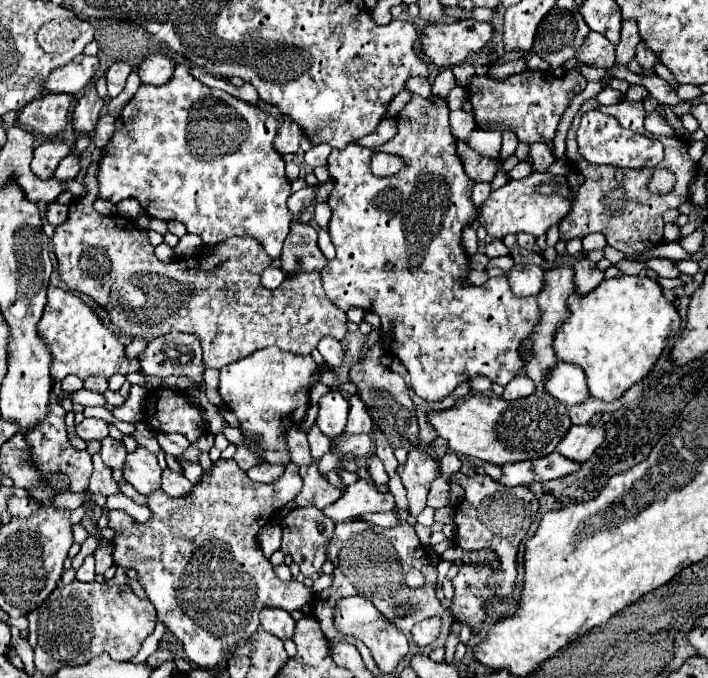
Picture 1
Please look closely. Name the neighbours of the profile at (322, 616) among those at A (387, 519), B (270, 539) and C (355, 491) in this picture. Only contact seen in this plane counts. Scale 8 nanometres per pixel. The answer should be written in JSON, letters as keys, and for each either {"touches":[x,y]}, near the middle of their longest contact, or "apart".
{"A":{"touches":[377,524]},"B":"apart","C":{"touches":[345,521]}}

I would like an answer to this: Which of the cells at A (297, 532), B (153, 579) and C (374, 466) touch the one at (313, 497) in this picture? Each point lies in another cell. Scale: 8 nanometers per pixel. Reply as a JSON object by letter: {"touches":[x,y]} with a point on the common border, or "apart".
{"A":{"touches":[310,505]},"B":{"touches":[301,483]},"C":"apart"}

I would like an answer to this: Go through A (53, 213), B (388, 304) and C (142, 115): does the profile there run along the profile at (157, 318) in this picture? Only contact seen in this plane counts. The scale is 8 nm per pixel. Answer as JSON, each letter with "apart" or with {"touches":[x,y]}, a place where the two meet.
{"A":{"touches":[66,218]},"B":{"touches":[327,296]},"C":{"touches":[252,238]}}

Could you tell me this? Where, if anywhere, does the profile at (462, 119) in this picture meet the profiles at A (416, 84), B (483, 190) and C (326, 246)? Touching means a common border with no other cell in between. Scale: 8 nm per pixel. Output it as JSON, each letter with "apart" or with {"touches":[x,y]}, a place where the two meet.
{"A":"apart","B":"apart","C":"apart"}

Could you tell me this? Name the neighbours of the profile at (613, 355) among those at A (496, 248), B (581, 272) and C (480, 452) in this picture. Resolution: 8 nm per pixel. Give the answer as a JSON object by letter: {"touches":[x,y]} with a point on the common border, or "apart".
{"A":"apart","B":{"touches":[591,290]},"C":{"touches":[555,397]}}

